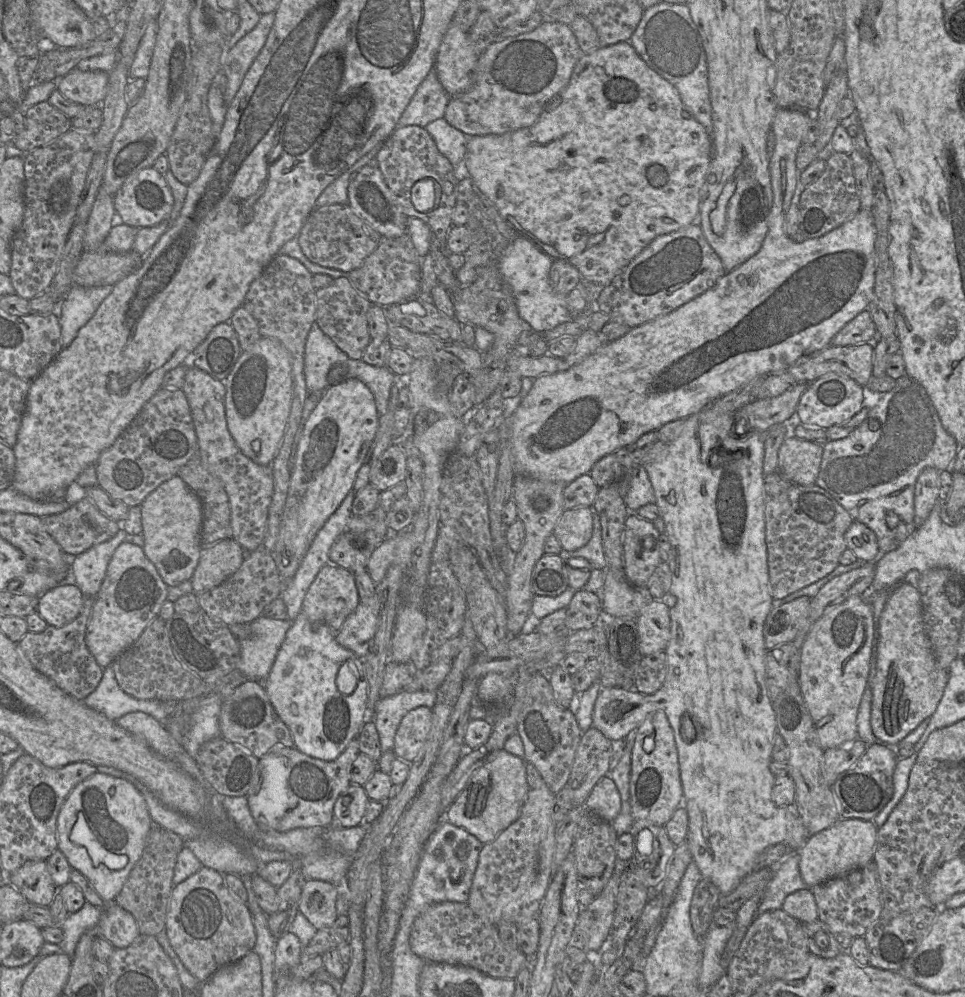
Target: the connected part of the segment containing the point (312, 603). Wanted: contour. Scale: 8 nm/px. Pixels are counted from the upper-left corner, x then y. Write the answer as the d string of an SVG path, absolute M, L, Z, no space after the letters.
M328 562L320 569L310 585L302 603L302 613L311 622L326 624L336 633L359 603L360 598L354 574Z

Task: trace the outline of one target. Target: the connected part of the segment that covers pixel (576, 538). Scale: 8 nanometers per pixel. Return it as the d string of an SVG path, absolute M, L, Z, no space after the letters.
M587 506L564 510L553 530L562 549L567 551L584 547L592 534L593 510Z

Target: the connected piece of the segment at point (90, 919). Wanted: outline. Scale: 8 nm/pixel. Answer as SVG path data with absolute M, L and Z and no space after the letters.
M86 901L77 912L69 913L60 923L64 937L57 944L57 953L65 953L72 957L81 935L85 932L94 932L103 909Z

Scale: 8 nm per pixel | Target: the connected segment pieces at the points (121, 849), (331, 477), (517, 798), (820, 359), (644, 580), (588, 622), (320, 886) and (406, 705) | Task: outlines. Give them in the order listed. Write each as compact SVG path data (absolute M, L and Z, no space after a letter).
M99 771L78 783L69 793L57 817L58 849L71 868L78 870L93 884L105 902L114 902L131 870L141 858L153 821L146 801L129 781Z
M344 378L332 383L319 395L316 407L304 424L303 434L298 444L296 460L291 470L287 498L285 501L280 530L273 558L284 585L295 575L304 555L318 531L337 510L353 489L356 475L374 441L378 429L379 415L370 389L356 378Z
M501 749L490 754L485 762L470 775L464 789L445 811L445 819L455 826L464 828L483 844L490 843L518 819L529 790L524 758Z
M873 341L850 346L829 345L812 354L800 357L786 371L795 383L811 383L834 372L865 386L872 376Z
M637 515L627 517L623 534L624 575L628 582L637 589L647 589L654 570L660 563L659 535L652 522Z
M581 589L575 592L567 607L566 628L569 632L588 629L603 623L603 618L600 594Z
M306 879L304 882L298 911L317 929L331 926L338 918L336 901L339 890L332 883Z
M436 691L401 692L379 699L373 711L373 722L376 726L383 753L393 751L395 734L402 718L418 707L433 708L437 702Z

